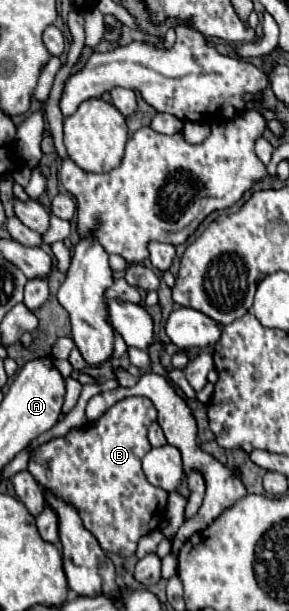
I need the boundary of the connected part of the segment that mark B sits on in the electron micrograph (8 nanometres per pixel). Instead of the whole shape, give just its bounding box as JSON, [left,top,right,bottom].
[28,397,168,557]

